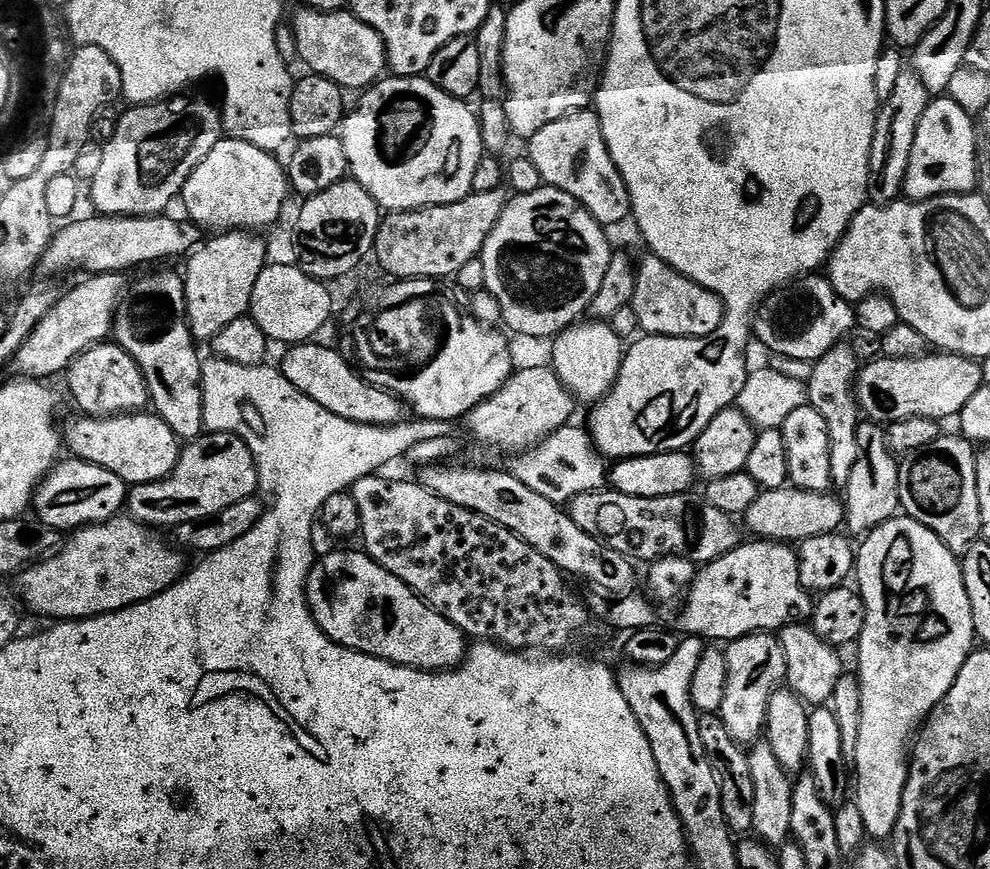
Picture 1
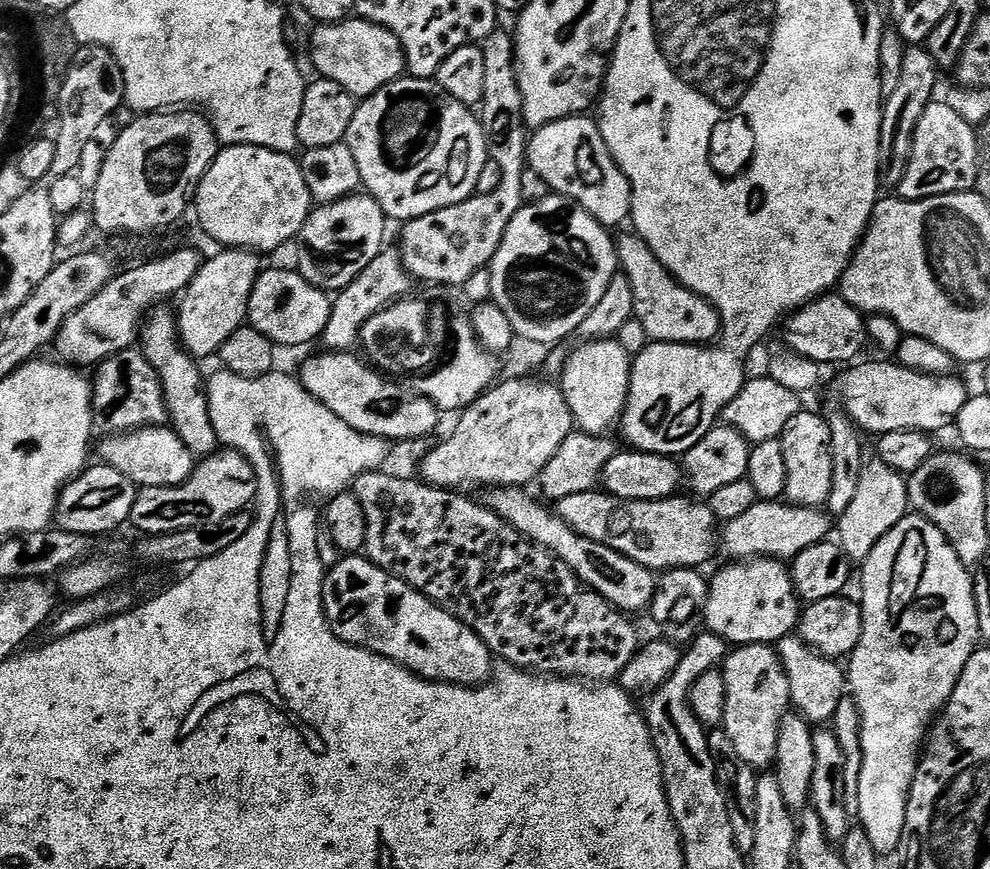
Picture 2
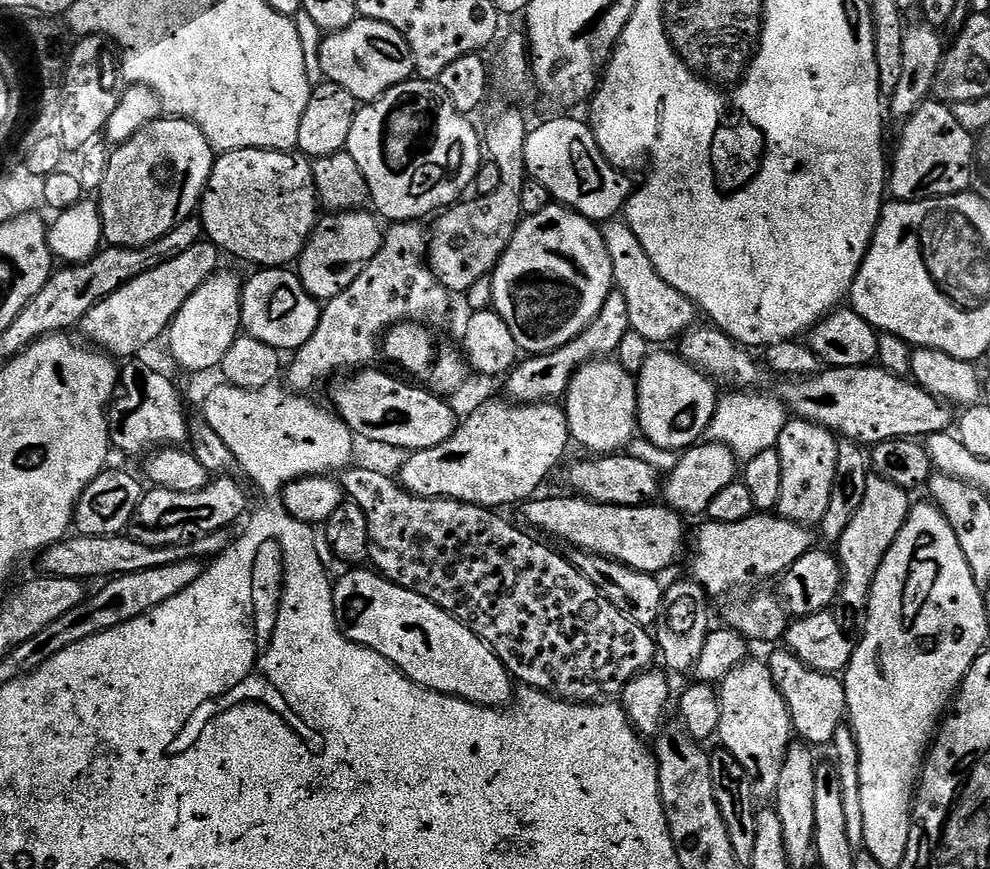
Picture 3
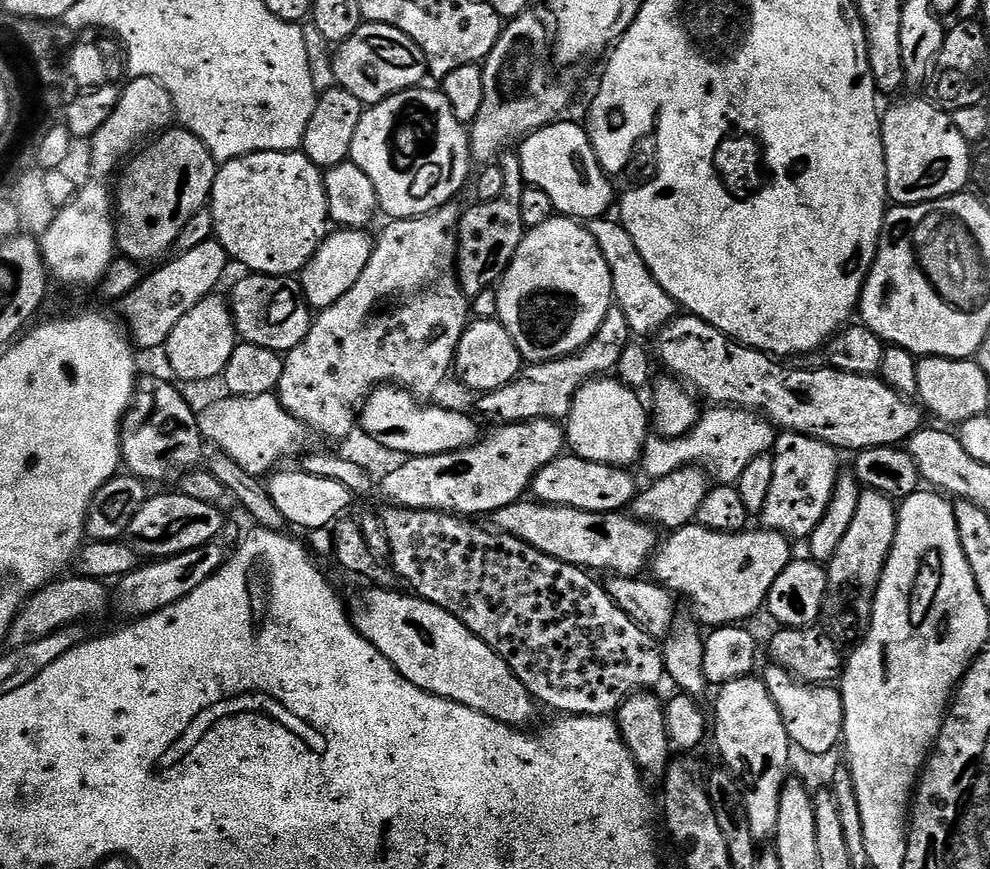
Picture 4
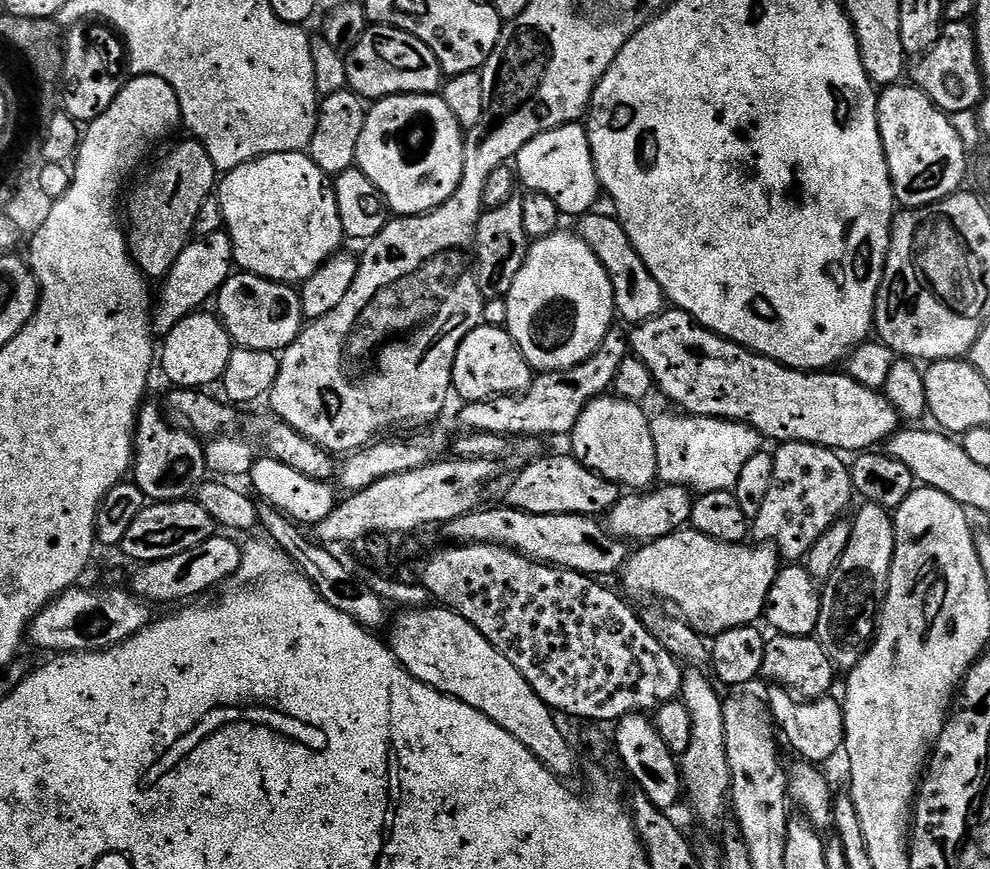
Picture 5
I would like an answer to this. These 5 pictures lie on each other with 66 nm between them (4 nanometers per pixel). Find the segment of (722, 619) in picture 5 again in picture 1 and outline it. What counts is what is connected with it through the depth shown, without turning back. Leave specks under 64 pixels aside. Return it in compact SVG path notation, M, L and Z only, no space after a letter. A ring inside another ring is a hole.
M785 486L761 491L754 506L742 518L748 523L753 537L779 542L799 542L818 538L818 534L840 532L846 524L846 504L832 492L807 492L801 488Z

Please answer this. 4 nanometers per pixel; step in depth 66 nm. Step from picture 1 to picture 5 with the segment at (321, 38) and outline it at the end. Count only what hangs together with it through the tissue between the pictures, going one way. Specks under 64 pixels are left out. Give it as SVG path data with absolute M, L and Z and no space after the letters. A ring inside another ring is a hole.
M388 25L369 26L362 34L362 38L358 38L358 46L347 52L345 60L348 60L344 64L344 76L348 79L347 87L368 102L406 93L433 95L441 89L444 82L444 75L434 52L421 39Z

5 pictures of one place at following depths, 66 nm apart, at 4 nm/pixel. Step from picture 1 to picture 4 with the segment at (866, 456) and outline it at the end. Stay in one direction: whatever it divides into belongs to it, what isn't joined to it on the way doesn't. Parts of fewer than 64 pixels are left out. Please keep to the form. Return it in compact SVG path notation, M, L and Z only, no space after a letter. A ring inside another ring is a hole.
M871 490L861 491L854 522L850 522L850 530L846 530L834 558L827 561L828 593L824 599L822 624L828 635L841 645L852 646L863 640L872 625L874 598L896 537L897 515L893 497Z

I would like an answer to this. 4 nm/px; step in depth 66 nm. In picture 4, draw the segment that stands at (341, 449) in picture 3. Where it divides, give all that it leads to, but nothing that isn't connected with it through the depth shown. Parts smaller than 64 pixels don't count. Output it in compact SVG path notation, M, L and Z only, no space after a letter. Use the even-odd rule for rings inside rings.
M267 392L257 396L228 394L225 397L225 400L214 401L204 413L199 413L200 431L205 441L221 448L227 456L236 456L238 452L242 470L264 478L277 467L275 464L279 460L287 456L299 457L305 451L309 425L293 412L288 412L282 406L279 395ZM236 424L240 424L240 452L236 450Z

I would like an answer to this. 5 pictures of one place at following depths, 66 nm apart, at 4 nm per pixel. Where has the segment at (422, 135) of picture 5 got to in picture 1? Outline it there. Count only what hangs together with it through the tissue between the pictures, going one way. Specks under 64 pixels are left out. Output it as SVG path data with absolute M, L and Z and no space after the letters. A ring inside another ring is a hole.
M392 76L391 78L381 78L371 85L361 96L364 97L357 102L356 109L353 112L351 109L345 115L338 135L342 143L344 143L351 179L357 180L373 196L381 209L388 212L415 212L418 208L455 206L462 198L472 195L474 170L478 170L478 162L486 155L486 149L484 147L484 132L482 131L482 127L480 128L475 114L467 108L469 105L465 101L446 94L446 90L438 90L438 86L434 86L434 82L430 82L424 76Z

